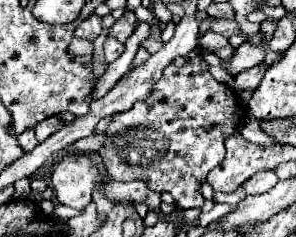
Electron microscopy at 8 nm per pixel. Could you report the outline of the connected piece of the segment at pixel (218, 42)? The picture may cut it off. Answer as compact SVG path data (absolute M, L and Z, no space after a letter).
M207 31L205 35L201 35L201 37L197 39L197 43L199 43L199 47L205 47L205 49L213 51L213 53L215 53L217 57L221 57L221 59L229 59L231 53L233 53L229 41L227 41L223 35L213 33L213 31Z

